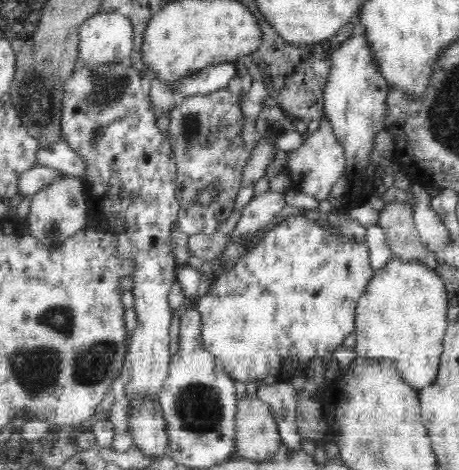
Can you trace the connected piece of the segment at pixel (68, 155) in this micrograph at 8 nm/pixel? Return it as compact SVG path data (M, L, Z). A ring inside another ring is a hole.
M65 139L40 148L37 151L37 164L61 170L65 175L81 178L85 175L87 162L79 152L73 152Z

